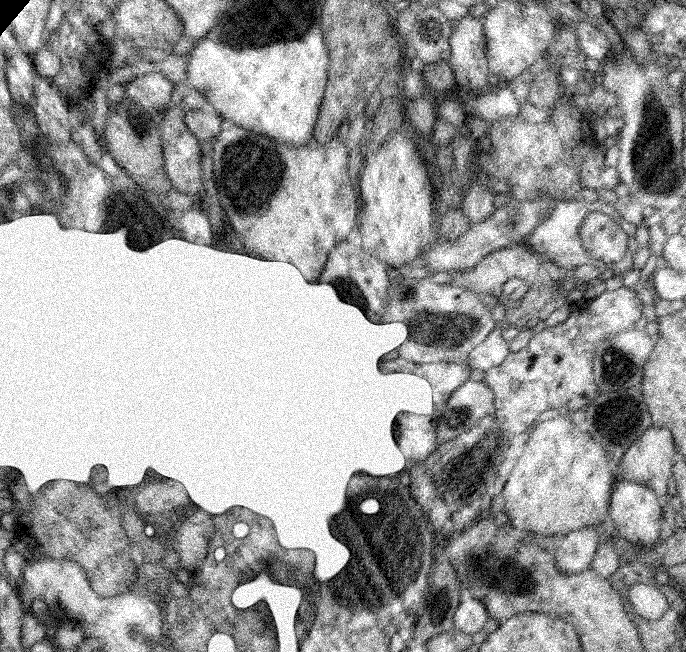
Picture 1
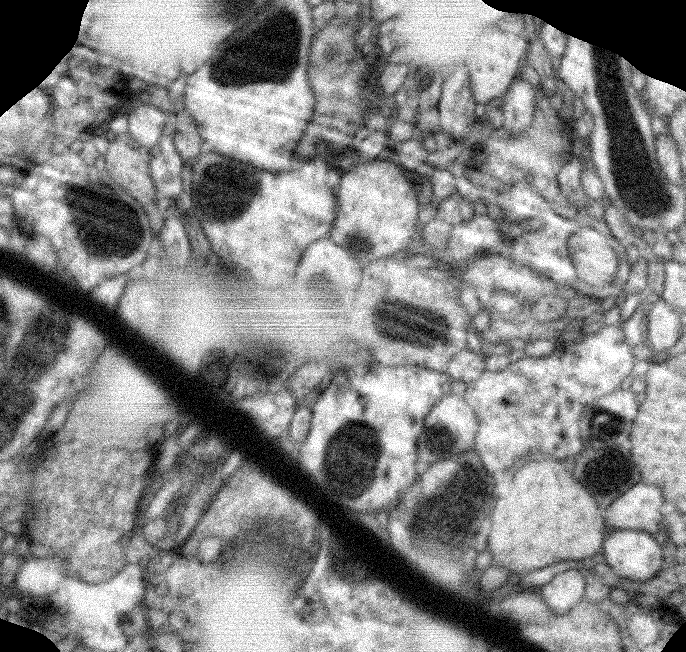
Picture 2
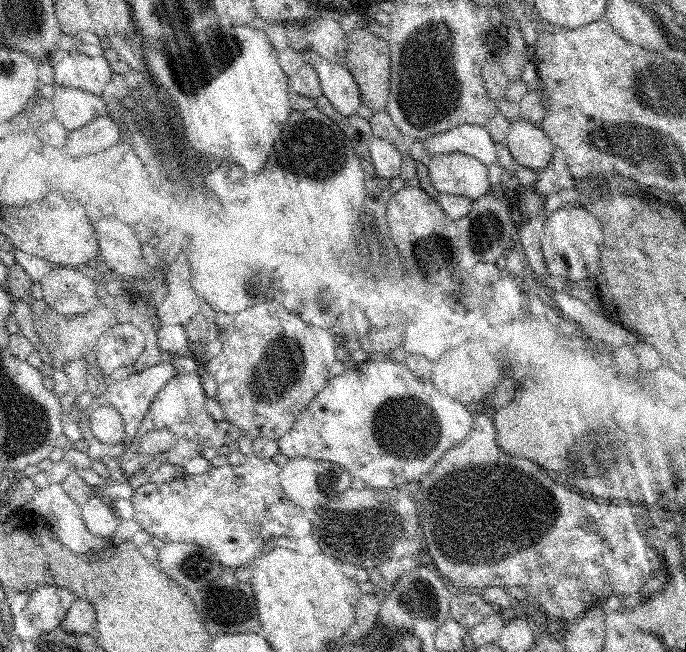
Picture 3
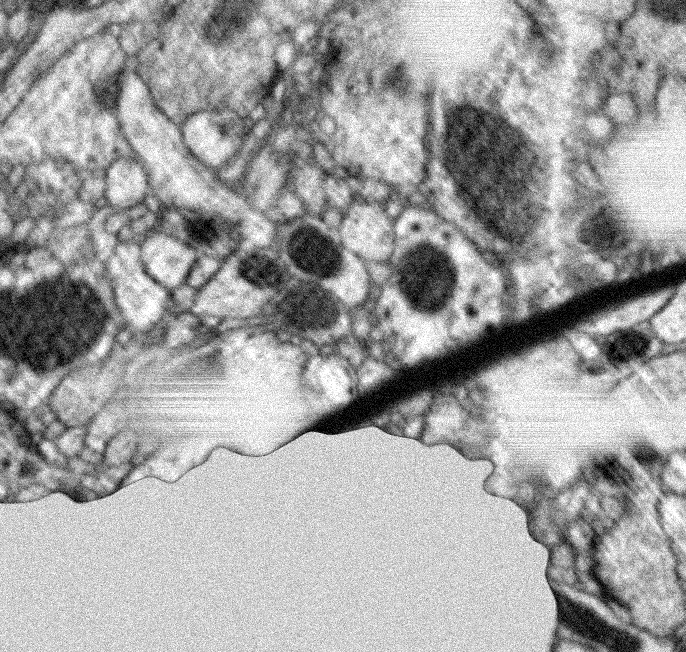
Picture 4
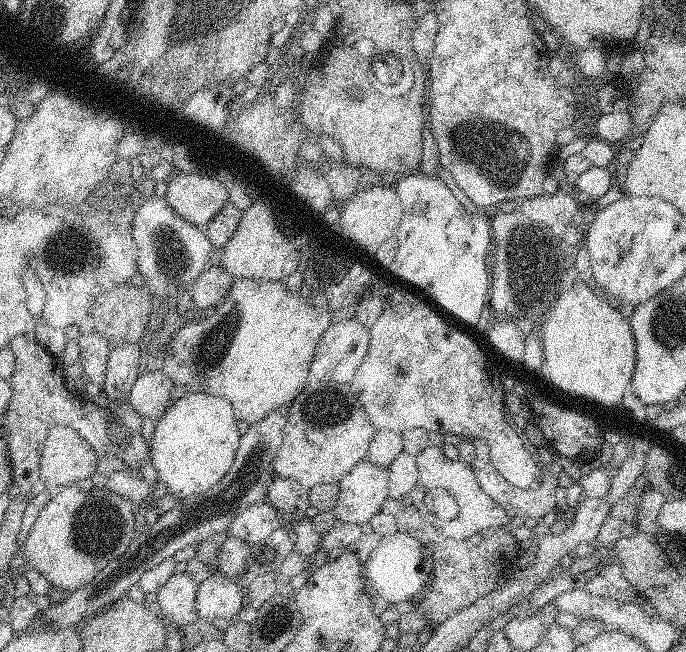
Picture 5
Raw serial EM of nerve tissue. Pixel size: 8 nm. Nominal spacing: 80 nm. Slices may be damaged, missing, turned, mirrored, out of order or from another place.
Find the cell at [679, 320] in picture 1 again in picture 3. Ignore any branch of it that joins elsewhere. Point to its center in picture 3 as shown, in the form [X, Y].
[144, 621]

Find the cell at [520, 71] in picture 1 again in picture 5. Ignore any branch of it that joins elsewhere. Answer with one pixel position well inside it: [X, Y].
[340, 633]

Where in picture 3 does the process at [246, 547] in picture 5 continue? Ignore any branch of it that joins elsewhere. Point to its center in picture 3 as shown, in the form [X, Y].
[103, 134]

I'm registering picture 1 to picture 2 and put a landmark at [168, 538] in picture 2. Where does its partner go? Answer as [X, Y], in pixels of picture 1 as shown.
[177, 564]

